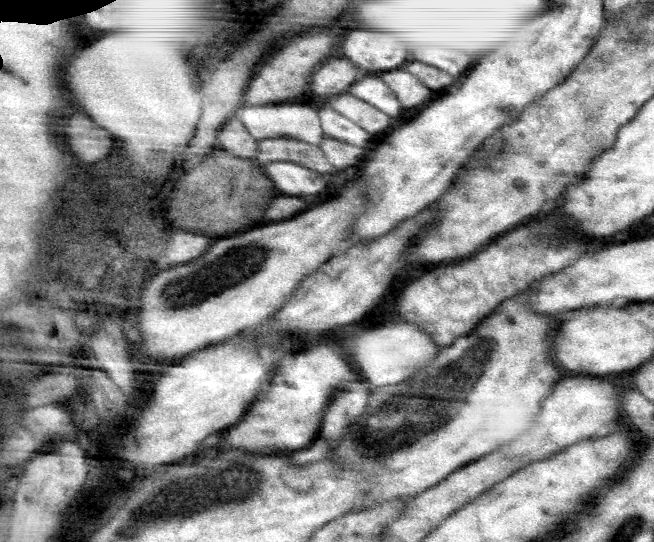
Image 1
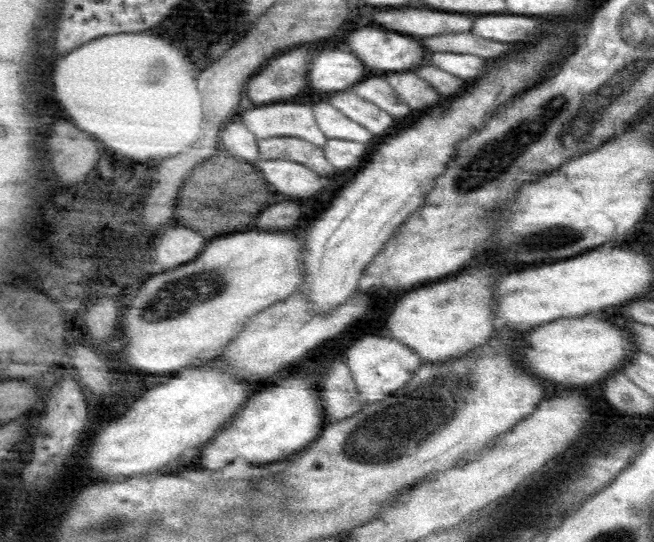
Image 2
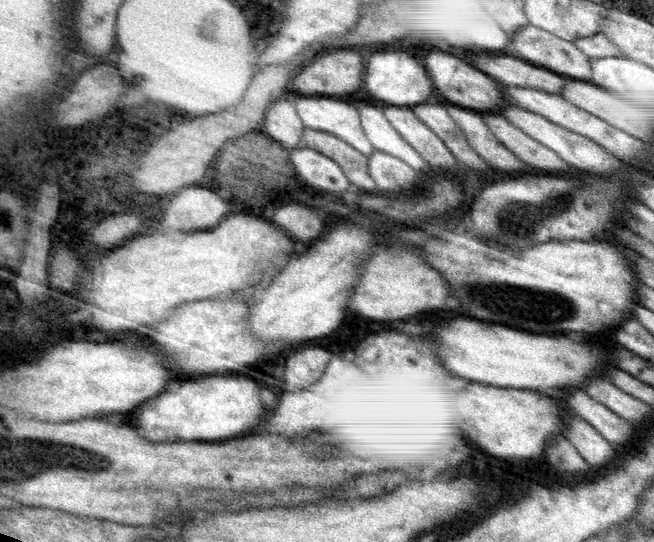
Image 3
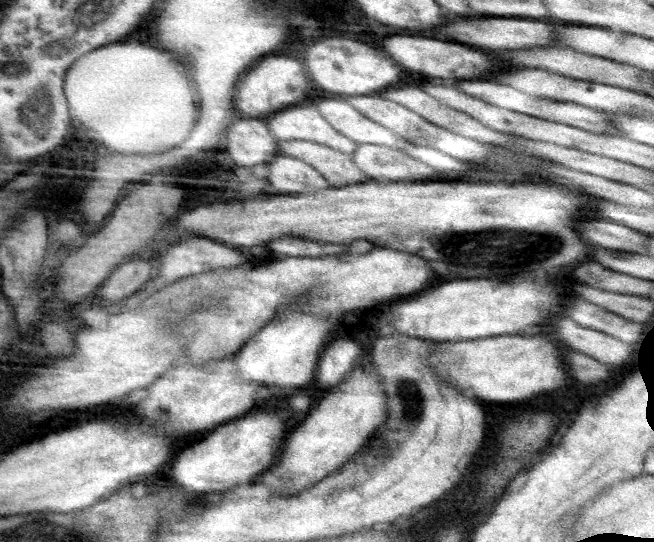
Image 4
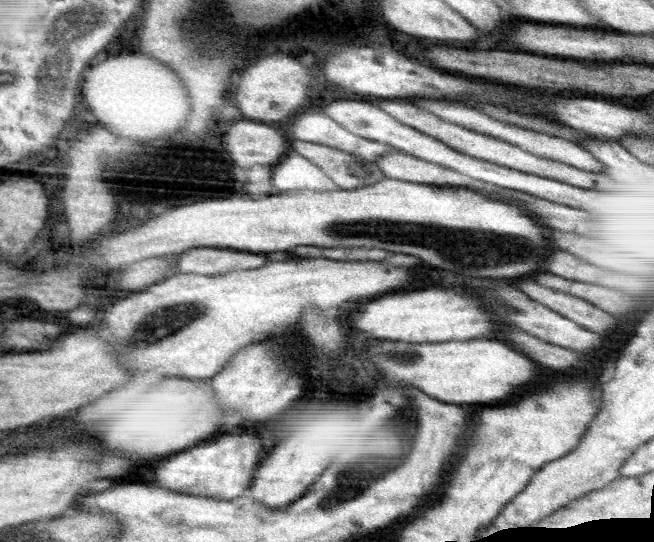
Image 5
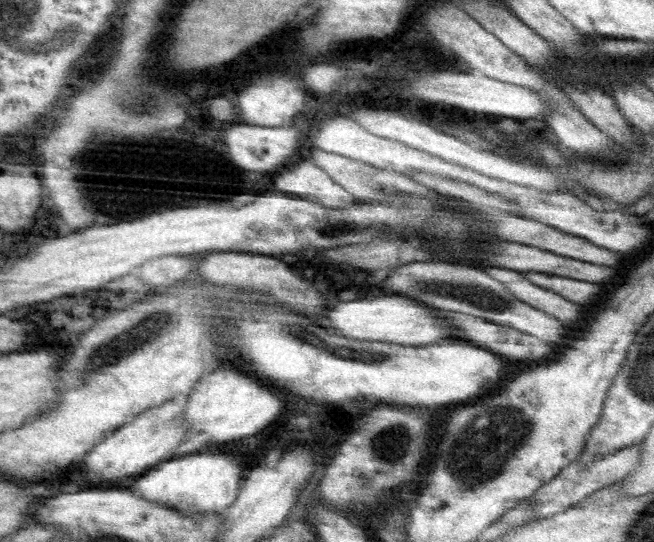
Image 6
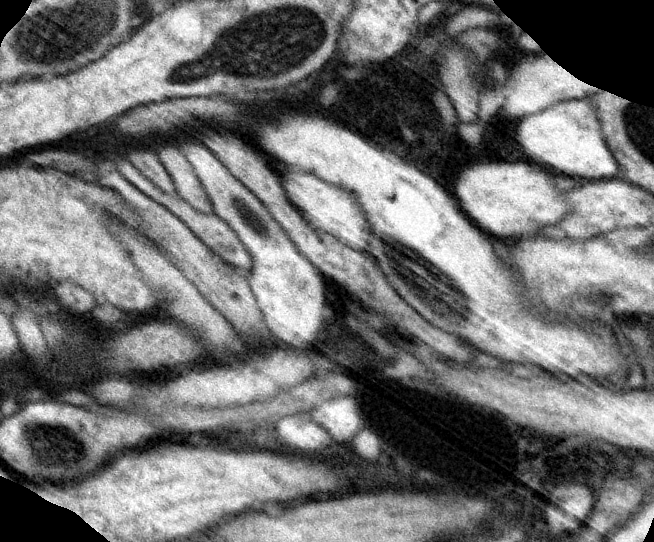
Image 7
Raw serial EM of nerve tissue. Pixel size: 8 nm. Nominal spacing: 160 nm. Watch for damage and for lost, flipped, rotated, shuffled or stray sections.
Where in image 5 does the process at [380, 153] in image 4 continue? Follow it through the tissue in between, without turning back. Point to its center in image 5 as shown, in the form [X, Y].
[397, 165]

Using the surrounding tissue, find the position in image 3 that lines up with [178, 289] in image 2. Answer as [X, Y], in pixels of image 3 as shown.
[179, 245]

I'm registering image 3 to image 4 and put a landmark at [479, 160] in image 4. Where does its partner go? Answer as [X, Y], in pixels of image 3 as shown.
[505, 209]

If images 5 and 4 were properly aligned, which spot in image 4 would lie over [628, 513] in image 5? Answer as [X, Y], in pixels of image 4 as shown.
[628, 513]

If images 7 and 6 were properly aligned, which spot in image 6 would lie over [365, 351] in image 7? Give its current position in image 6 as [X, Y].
[255, 219]

